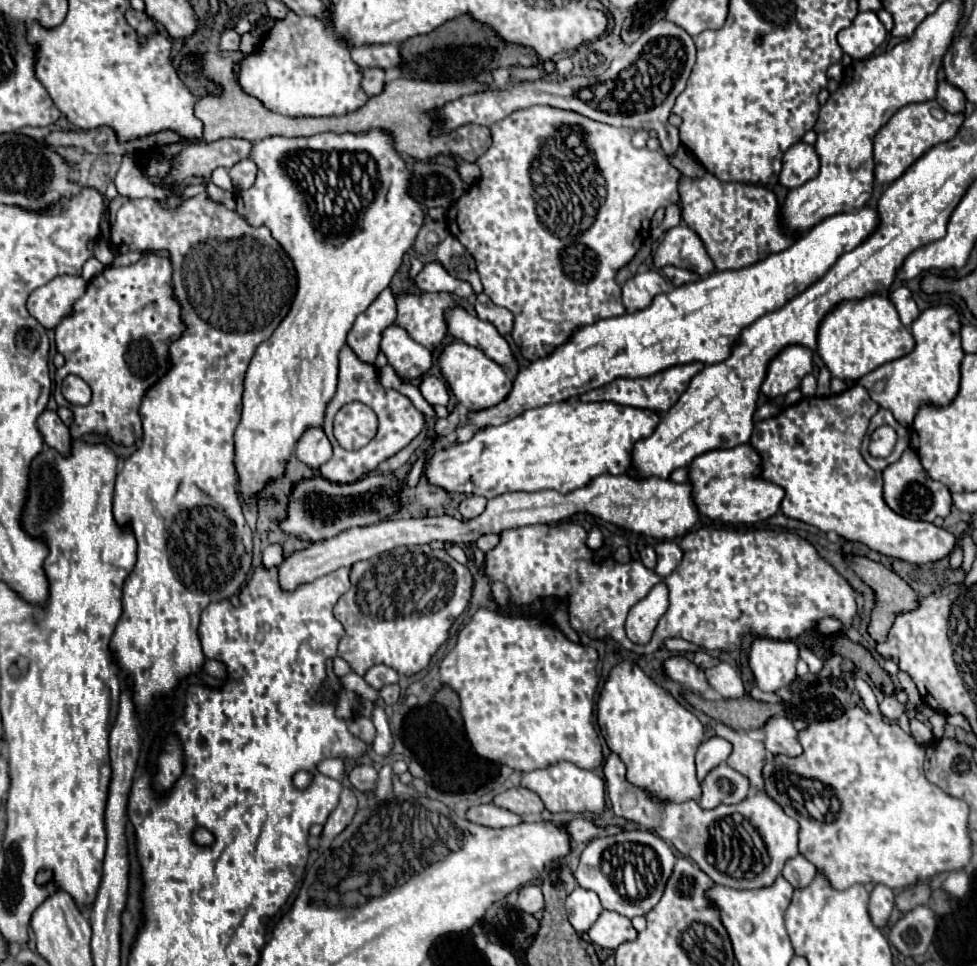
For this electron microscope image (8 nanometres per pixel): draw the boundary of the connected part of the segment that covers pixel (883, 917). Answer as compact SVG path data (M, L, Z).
M876 885L870 893L870 917L876 927L884 927L894 909L894 891L886 885Z

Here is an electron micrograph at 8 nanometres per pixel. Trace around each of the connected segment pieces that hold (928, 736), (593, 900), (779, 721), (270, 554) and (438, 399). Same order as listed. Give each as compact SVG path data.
M916 717L910 719L910 731L912 731L912 735L914 735L922 745L928 745L928 743L934 741L934 737L932 737L932 729L930 729L926 723L918 721Z
M576 887L566 897L566 913L572 927L580 933L586 933L592 927L594 919L598 919L598 915L602 913L602 905L598 895L594 895L594 891Z
M786 717L770 719L770 723L764 725L764 733L766 733L766 749L772 755L786 755L786 757L802 755L798 731L794 729L790 719L786 719Z
M274 543L274 545L268 545L268 547L264 549L264 565L266 565L266 567L280 565L282 561L284 561L284 555L282 555L282 551L280 551L278 543Z
M422 377L420 381L420 391L424 395L424 399L430 403L430 405L448 405L450 401L450 393L448 393L448 387L442 379L438 377Z

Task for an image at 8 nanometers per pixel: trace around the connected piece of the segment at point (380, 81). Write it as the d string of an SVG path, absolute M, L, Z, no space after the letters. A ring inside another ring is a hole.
M364 69L364 79L362 79L362 87L364 91L372 97L372 95L380 95L382 89L386 85L386 77L384 71L378 69Z

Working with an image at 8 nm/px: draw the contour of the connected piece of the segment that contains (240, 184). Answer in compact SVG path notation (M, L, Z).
M242 159L238 161L234 167L230 167L230 179L236 191L244 191L248 187L254 185L254 175L256 175L256 167L252 159Z

